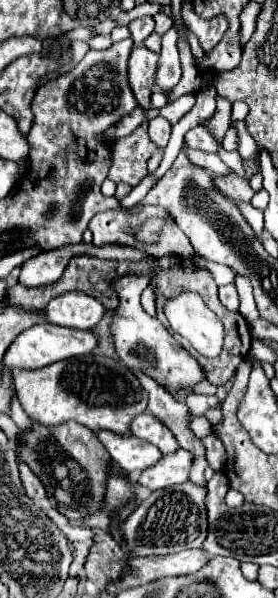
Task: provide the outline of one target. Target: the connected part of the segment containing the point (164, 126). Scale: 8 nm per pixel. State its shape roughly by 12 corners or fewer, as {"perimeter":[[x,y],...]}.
{"perimeter":[[157,116],[148,122],[150,139],[166,147],[170,123]]}

